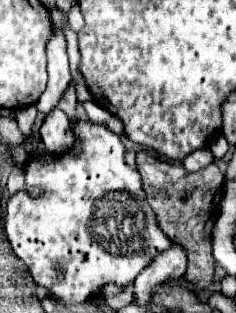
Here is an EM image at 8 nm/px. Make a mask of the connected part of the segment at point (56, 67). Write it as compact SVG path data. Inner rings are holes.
M53 30L53 34L47 40L47 72L49 72L49 84L47 90L37 100L39 112L49 112L55 108L57 100L63 96L65 88L71 82L69 72L69 60L67 60L67 40L65 34L59 30Z

